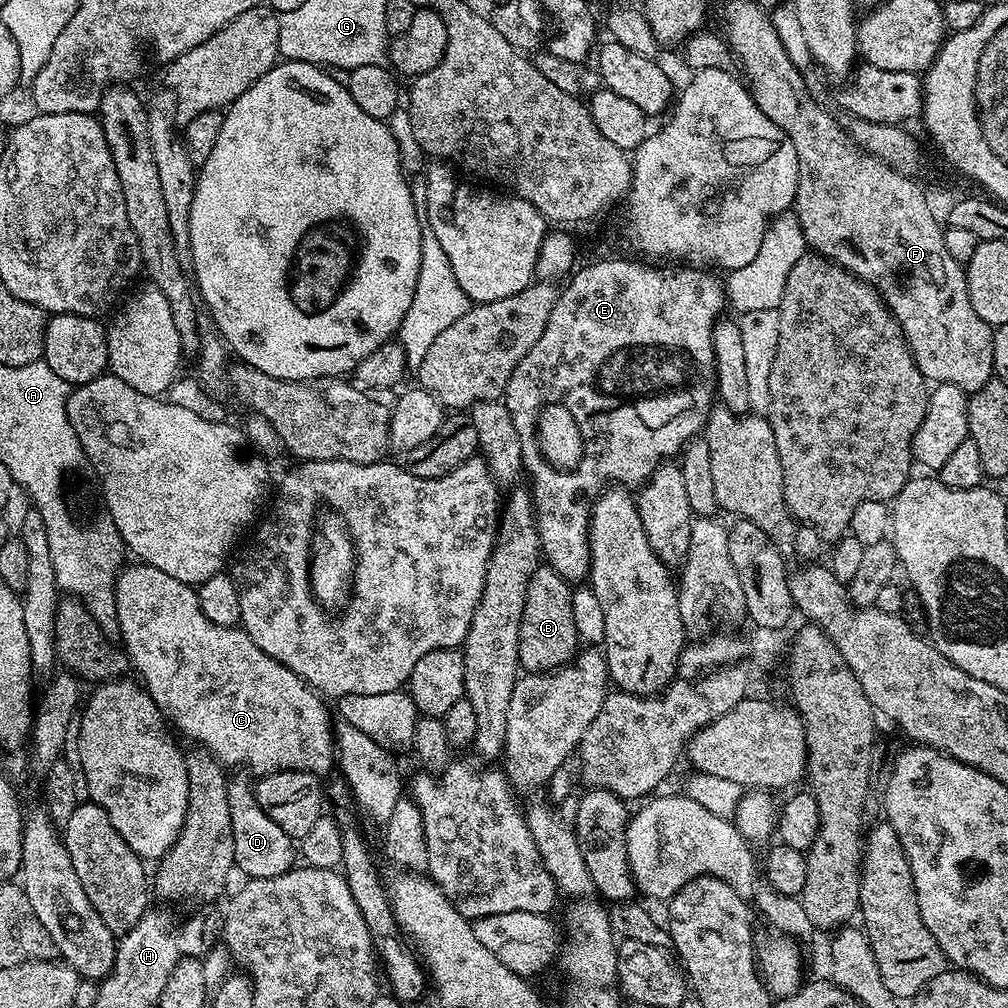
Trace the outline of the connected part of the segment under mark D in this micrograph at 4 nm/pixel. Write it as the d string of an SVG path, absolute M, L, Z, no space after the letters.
M229 779L228 797L230 798L230 826L234 829L234 858L236 868L244 871L249 880L258 878L274 878L278 874L286 874L298 864L298 848L292 837L275 824L258 806L256 789L244 780Z

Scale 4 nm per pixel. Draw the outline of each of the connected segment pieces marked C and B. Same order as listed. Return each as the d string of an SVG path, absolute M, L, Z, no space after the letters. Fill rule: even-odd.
M132 562L121 568L120 575L116 578L116 609L118 610L122 647L134 672L136 668L137 674L135 673L135 675L142 681L143 687L148 689L150 698L164 715L165 721L181 737L183 737L182 735L189 736L192 742L206 749L215 760L219 760L229 769L249 768L250 771L256 772L257 777L265 776L268 772L281 772L282 770L302 770L303 772L325 774L324 772L330 771L332 766L334 768L337 763L337 741L334 739L334 721L332 722L328 717L328 708L324 705L327 703L321 699L315 688L308 685L298 674L294 674L294 670L290 670L282 662L270 658L270 654L258 650L258 646L254 646L252 639L244 633L243 627L227 628L210 622L210 618L206 618L206 614L202 614L202 606L198 602L198 594L193 585L178 582L178 578L170 578L170 574L165 574L163 570L158 570L149 564Z
M539 566L534 570L526 590L525 609L522 610L518 630L519 667L525 673L550 672L554 668L564 667L575 657L581 638L574 626L571 606L573 589L569 581L563 580L550 567Z

